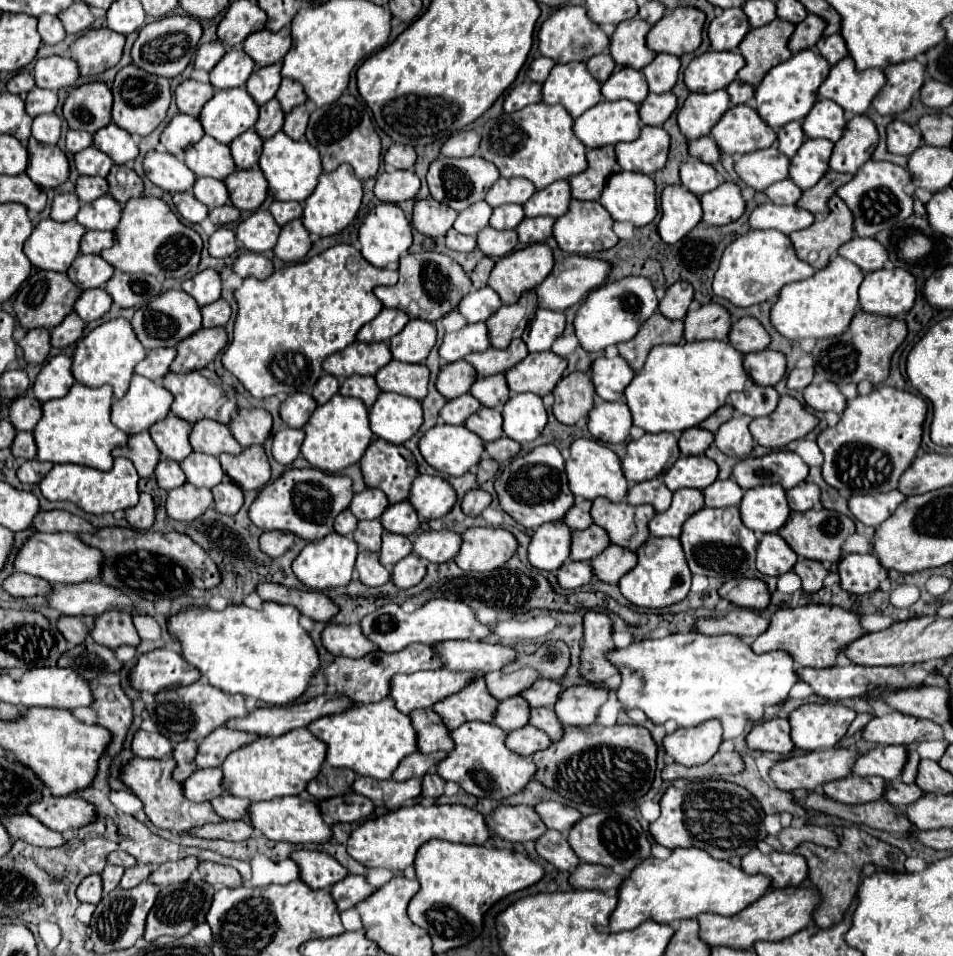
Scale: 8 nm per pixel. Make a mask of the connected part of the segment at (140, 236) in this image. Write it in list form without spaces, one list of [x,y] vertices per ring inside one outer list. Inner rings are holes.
[[[156,197],[128,199],[122,209],[122,219],[114,229],[112,249],[100,255],[124,273],[150,273],[156,277],[184,277],[198,267],[202,251],[200,235],[184,225],[170,207]]]

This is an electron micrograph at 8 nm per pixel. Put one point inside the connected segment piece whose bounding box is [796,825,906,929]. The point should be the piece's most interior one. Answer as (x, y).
(838, 884)

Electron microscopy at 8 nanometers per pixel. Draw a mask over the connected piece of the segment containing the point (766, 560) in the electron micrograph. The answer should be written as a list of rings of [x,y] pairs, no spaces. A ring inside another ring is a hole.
[[[764,533],[756,549],[756,569],[762,575],[788,573],[796,563],[796,553],[776,533]]]

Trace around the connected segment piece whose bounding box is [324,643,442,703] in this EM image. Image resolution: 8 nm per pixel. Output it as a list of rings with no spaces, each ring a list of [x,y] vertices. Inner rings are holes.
[[[412,643],[406,649],[398,653],[386,653],[378,651],[372,653],[370,657],[362,659],[346,659],[346,657],[336,657],[330,667],[324,669],[324,677],[328,685],[334,685],[340,693],[352,697],[358,703],[376,703],[388,697],[390,693],[390,681],[396,673],[416,673],[416,671],[426,671],[426,669],[440,669],[442,661],[436,653],[434,647],[430,645],[420,645]]]

